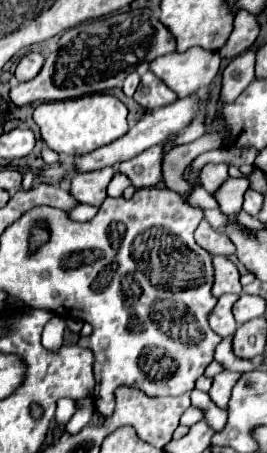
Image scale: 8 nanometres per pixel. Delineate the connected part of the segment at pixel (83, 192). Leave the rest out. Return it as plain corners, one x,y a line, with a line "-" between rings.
104,167
98,171
86,171
86,173
74,173
70,193
80,203
100,207
102,201
106,199
106,187
112,177
114,177
112,167

